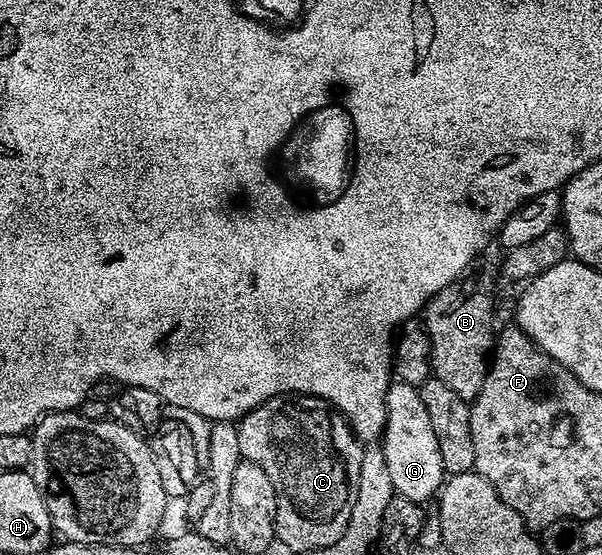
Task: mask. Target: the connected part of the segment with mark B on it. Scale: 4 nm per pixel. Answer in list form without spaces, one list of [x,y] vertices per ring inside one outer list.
[[[480,264],[476,265],[478,276],[466,275],[451,286],[439,290],[439,294],[432,296],[423,309],[423,323],[431,342],[429,361],[433,367],[432,375],[439,382],[444,382],[450,390],[455,390],[455,394],[459,394],[459,398],[470,402],[479,394],[479,390],[483,390],[483,378],[487,378],[489,361],[495,343],[493,296],[489,293],[493,288],[493,276],[489,273],[487,265]]]

